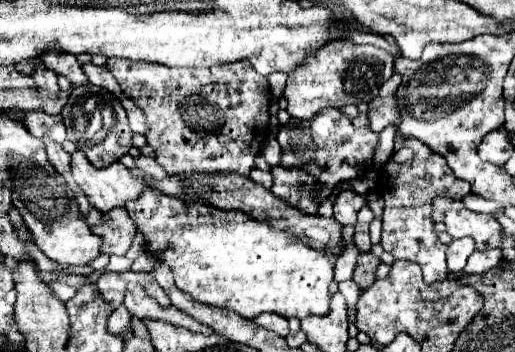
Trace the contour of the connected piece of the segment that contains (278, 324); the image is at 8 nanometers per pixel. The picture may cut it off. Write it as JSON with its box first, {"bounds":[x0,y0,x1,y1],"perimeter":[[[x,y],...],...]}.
{"bounds":[254,314,288,336],"perimeter":[[[260,314],[258,318],[254,318],[254,322],[258,326],[264,326],[264,328],[280,334],[280,336],[288,336],[288,320],[278,314]]]}

